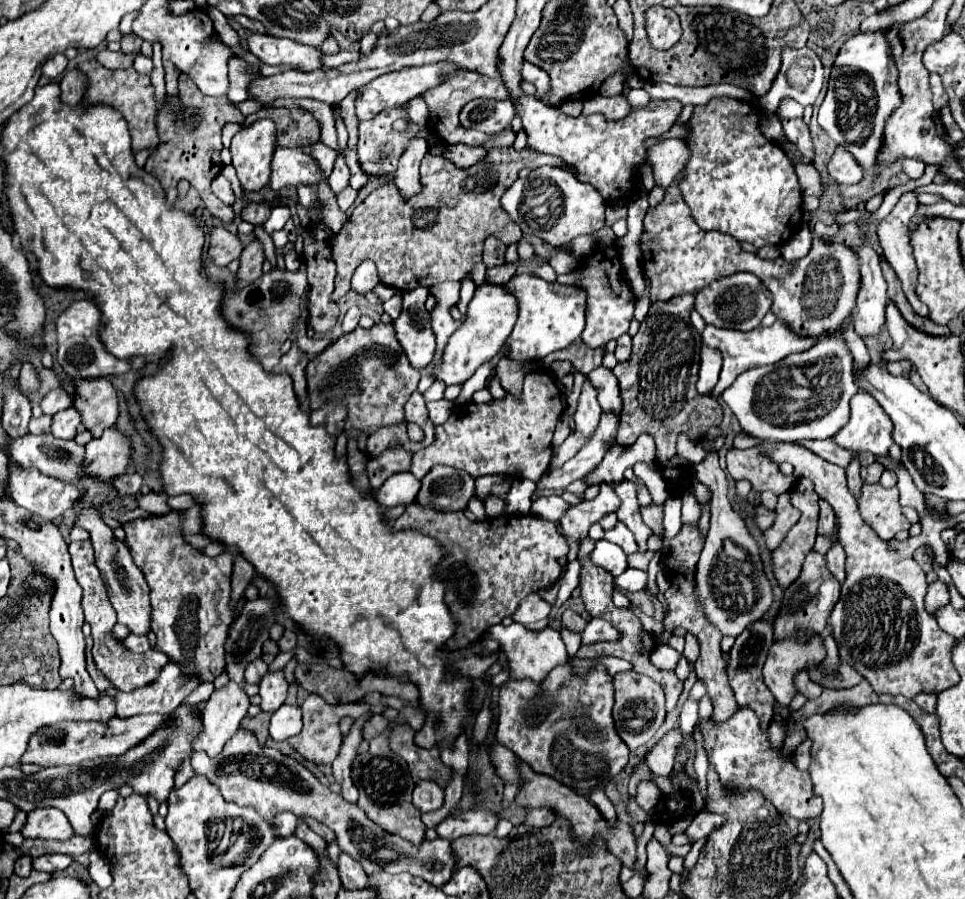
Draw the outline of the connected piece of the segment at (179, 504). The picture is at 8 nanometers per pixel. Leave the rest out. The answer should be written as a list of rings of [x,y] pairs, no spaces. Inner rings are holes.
[[[189,494],[177,495],[168,499],[168,505],[172,510],[185,510],[194,506],[194,503],[193,497],[189,496]]]

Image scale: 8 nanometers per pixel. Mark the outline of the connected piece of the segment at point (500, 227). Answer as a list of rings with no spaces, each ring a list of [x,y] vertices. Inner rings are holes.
[[[513,146],[489,150],[483,162],[467,170],[457,168],[443,156],[427,154],[421,164],[421,194],[405,202],[399,198],[393,182],[383,184],[355,206],[351,220],[333,236],[331,248],[337,264],[337,278],[331,300],[337,302],[349,292],[351,276],[363,260],[373,260],[379,278],[383,278],[387,286],[403,292],[419,286],[431,288],[445,280],[463,280],[471,268],[481,262],[487,236],[499,238],[505,246],[521,240],[521,228],[505,214],[499,200],[517,180],[521,168],[533,170],[545,164],[565,168],[557,156],[539,154],[529,148],[517,152]]]

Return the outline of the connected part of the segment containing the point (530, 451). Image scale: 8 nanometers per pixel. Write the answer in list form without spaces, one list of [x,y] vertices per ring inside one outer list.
[[[531,372],[525,376],[523,386],[523,398],[517,400],[511,394],[507,394],[505,400],[493,400],[491,404],[465,404],[457,406],[447,422],[435,426],[435,442],[425,446],[413,456],[411,472],[415,478],[423,478],[435,464],[447,464],[459,470],[469,472],[473,478],[479,478],[483,474],[505,474],[505,476],[523,476],[533,482],[537,482],[547,470],[551,462],[551,440],[555,432],[555,424],[561,418],[563,412],[563,400],[557,382],[545,374],[545,372]]]

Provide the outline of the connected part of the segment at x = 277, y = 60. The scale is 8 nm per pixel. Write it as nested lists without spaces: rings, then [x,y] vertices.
[[[251,34],[247,38],[247,48],[261,62],[277,66],[277,64],[293,64],[303,72],[309,70],[325,70],[319,56],[321,52],[311,46],[301,46],[287,38],[275,38],[267,34]]]

